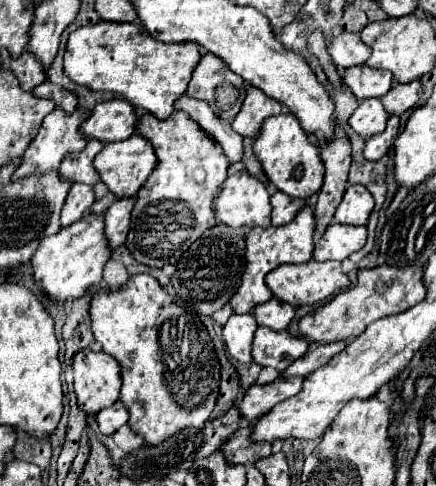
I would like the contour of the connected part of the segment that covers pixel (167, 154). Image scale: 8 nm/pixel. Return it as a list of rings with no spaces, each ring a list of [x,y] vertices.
[[[182,110],[172,112],[168,120],[158,120],[152,114],[140,116],[136,130],[150,140],[158,164],[150,180],[146,180],[136,194],[126,246],[140,264],[162,268],[166,264],[176,264],[202,232],[214,226],[212,198],[224,184],[230,162],[222,148],[218,148],[218,144]]]

